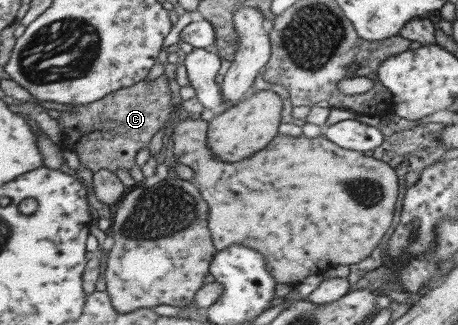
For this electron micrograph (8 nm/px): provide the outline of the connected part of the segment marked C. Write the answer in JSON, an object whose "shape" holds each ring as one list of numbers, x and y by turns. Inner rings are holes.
{"shape":[[162,74,150,83,140,80,88,104,68,104,76,113,60,112,56,120,61,129,62,145,74,152,79,165,89,168,92,173,99,168,113,173,116,168,128,170,134,166,138,150,146,148,160,127,172,120,168,105,170,95,167,76]]}

